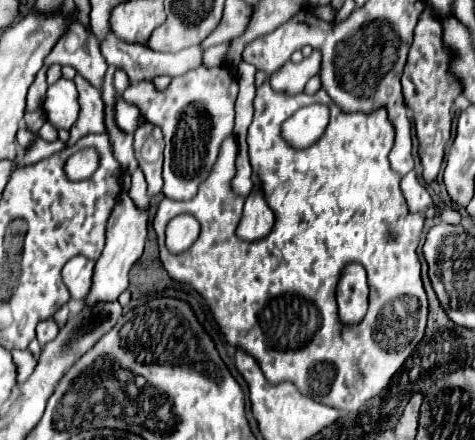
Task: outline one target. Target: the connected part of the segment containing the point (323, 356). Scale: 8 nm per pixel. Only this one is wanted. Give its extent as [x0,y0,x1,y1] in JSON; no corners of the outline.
[153,82,427,412]

